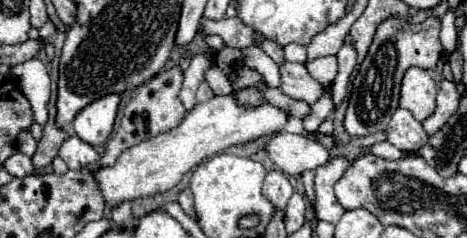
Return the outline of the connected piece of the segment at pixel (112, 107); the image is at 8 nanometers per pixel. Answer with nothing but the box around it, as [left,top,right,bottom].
[74,93,120,145]

